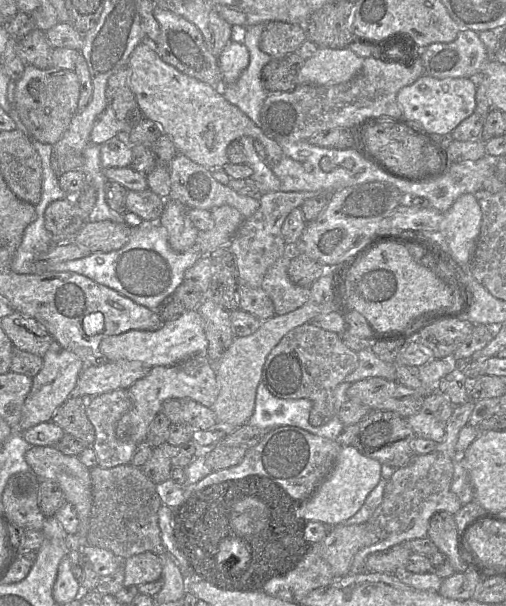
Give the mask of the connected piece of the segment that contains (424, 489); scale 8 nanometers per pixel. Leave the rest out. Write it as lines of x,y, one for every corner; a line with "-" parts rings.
435,450
429,454
415,455
409,465
394,470
387,480
382,503
366,523
376,533
378,541
360,549
354,555
351,574
365,572
366,559
372,554
412,539
428,537
429,522
435,513
446,511
454,516
462,508
459,498
451,491
454,462

